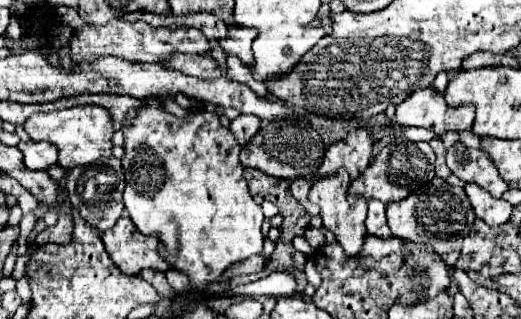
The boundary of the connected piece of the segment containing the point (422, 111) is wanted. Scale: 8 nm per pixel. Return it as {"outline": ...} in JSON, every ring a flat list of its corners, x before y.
{"outline":[[433,87,413,91,405,101,397,105,397,113,393,117,393,121,401,125,433,129,437,137,451,129,453,131,471,129,473,119,475,119,473,105,451,107,443,99,443,93,437,93]]}

